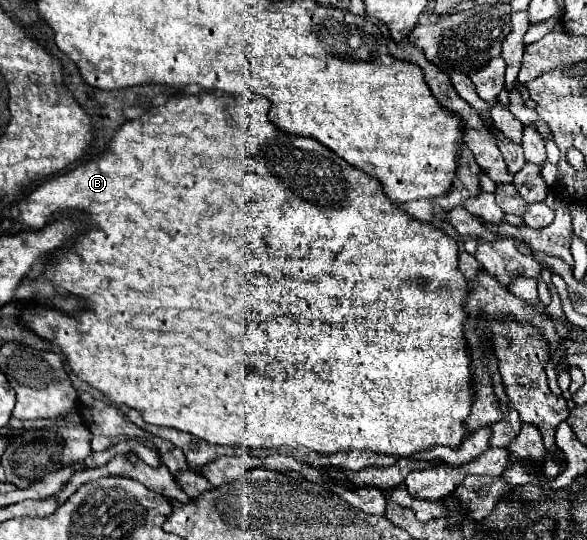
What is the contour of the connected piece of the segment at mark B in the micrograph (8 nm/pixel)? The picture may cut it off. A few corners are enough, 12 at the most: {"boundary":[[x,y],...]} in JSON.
{"boundary":[[254,93],[36,185],[74,375],[210,445],[412,457],[458,243]]}

